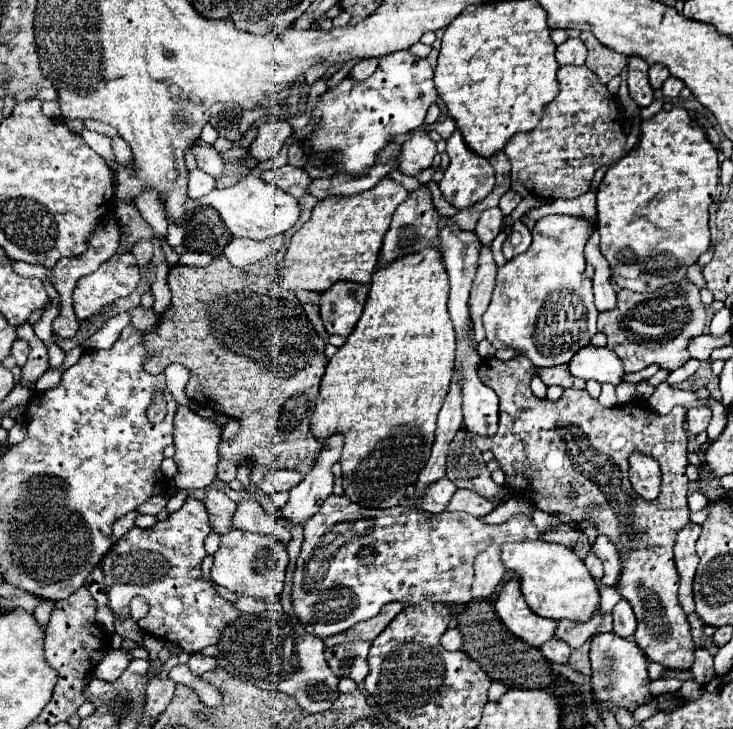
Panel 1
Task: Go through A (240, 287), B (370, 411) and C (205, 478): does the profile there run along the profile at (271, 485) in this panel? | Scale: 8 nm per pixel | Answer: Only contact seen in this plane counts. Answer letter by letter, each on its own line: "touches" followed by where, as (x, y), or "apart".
A: touches (288, 468)
B: apart
C: apart

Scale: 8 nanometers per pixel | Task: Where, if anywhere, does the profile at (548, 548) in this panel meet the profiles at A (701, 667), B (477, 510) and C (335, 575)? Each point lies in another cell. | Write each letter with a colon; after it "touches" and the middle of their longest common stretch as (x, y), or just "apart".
A: apart
B: apart
C: touches (520, 540)

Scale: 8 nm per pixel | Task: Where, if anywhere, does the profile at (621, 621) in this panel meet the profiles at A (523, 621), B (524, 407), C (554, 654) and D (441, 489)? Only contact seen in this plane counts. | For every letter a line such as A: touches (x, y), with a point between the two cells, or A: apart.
A: apart
B: touches (634, 614)
C: apart
D: apart

